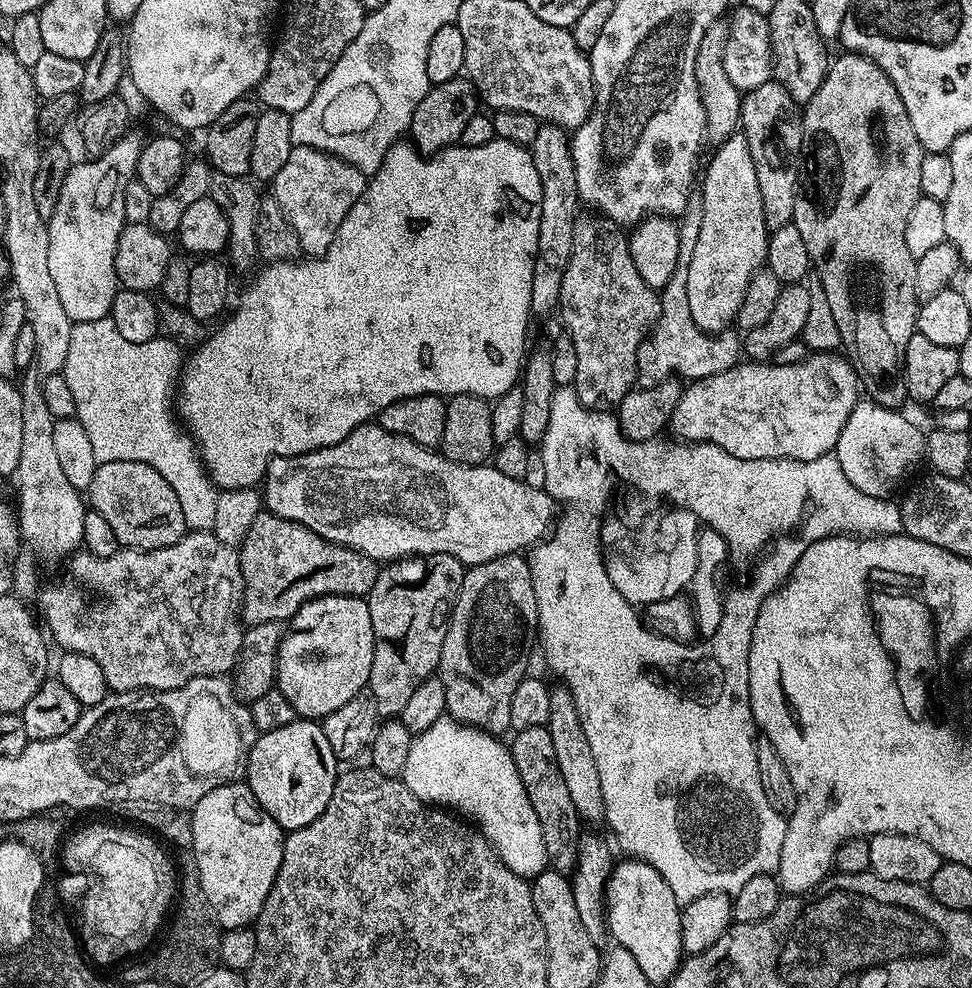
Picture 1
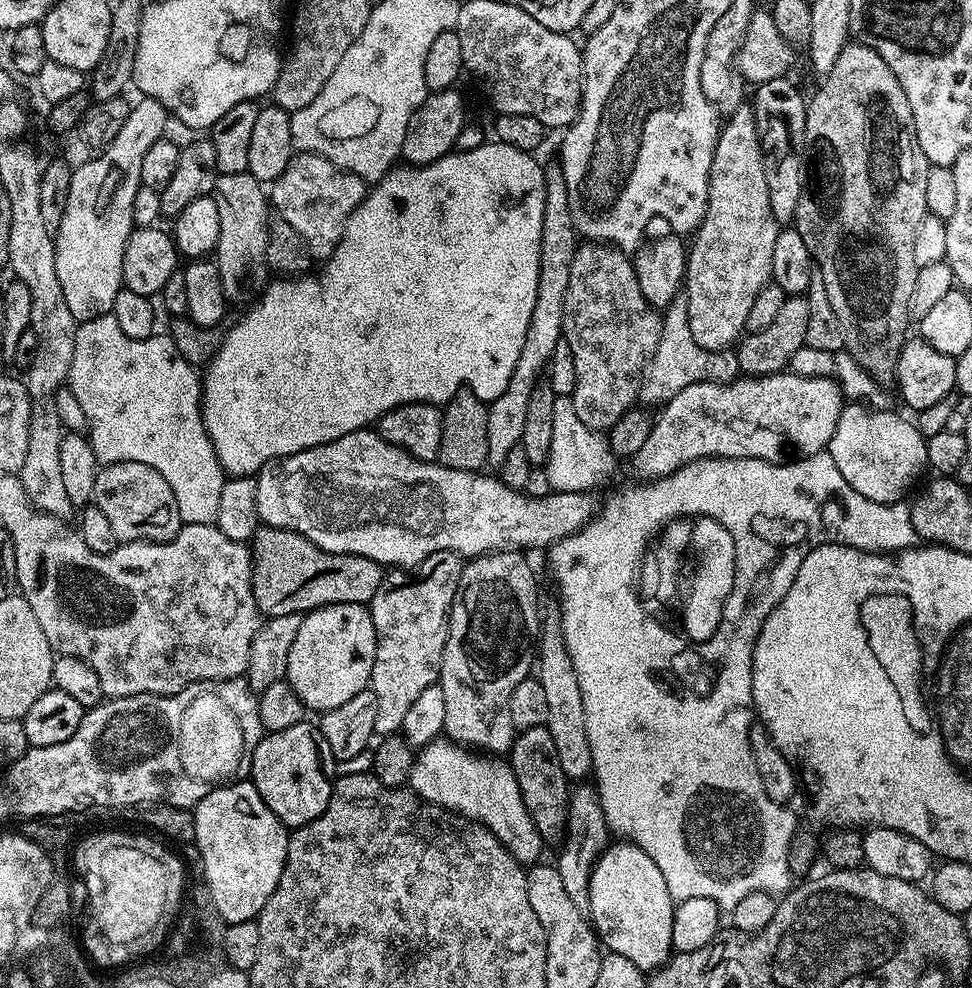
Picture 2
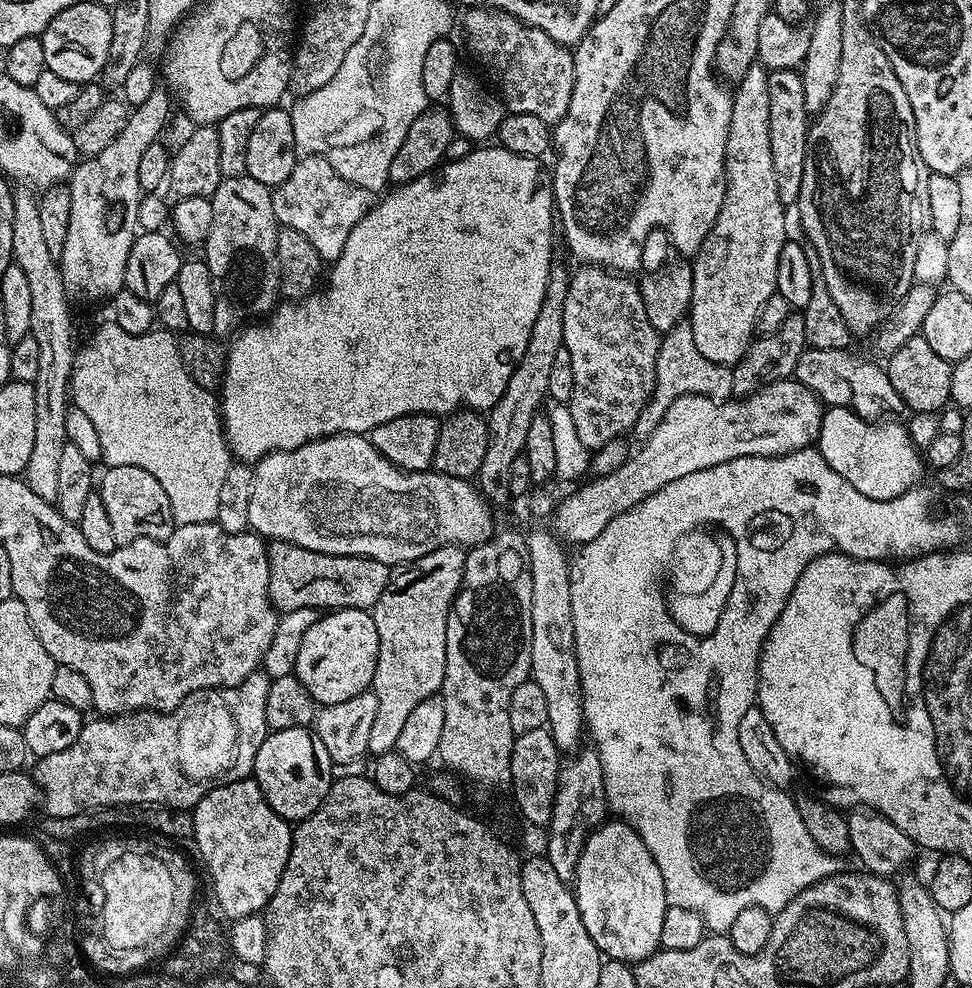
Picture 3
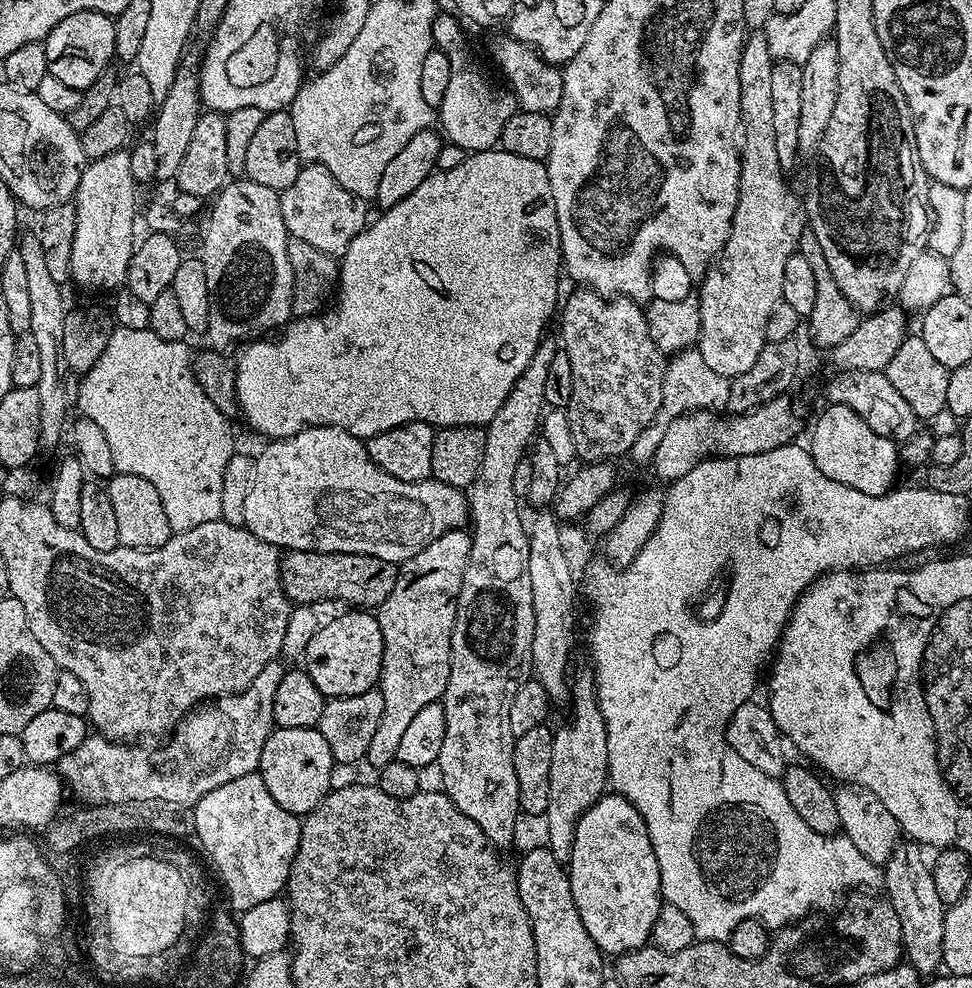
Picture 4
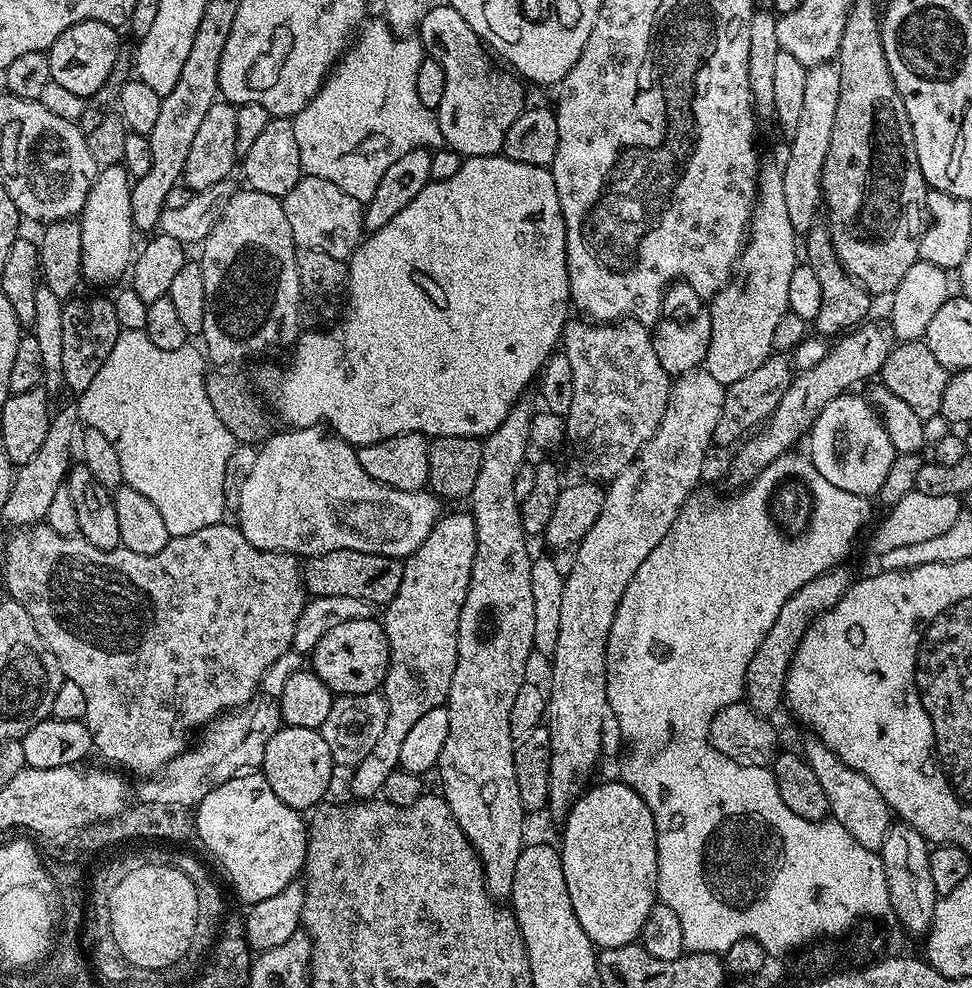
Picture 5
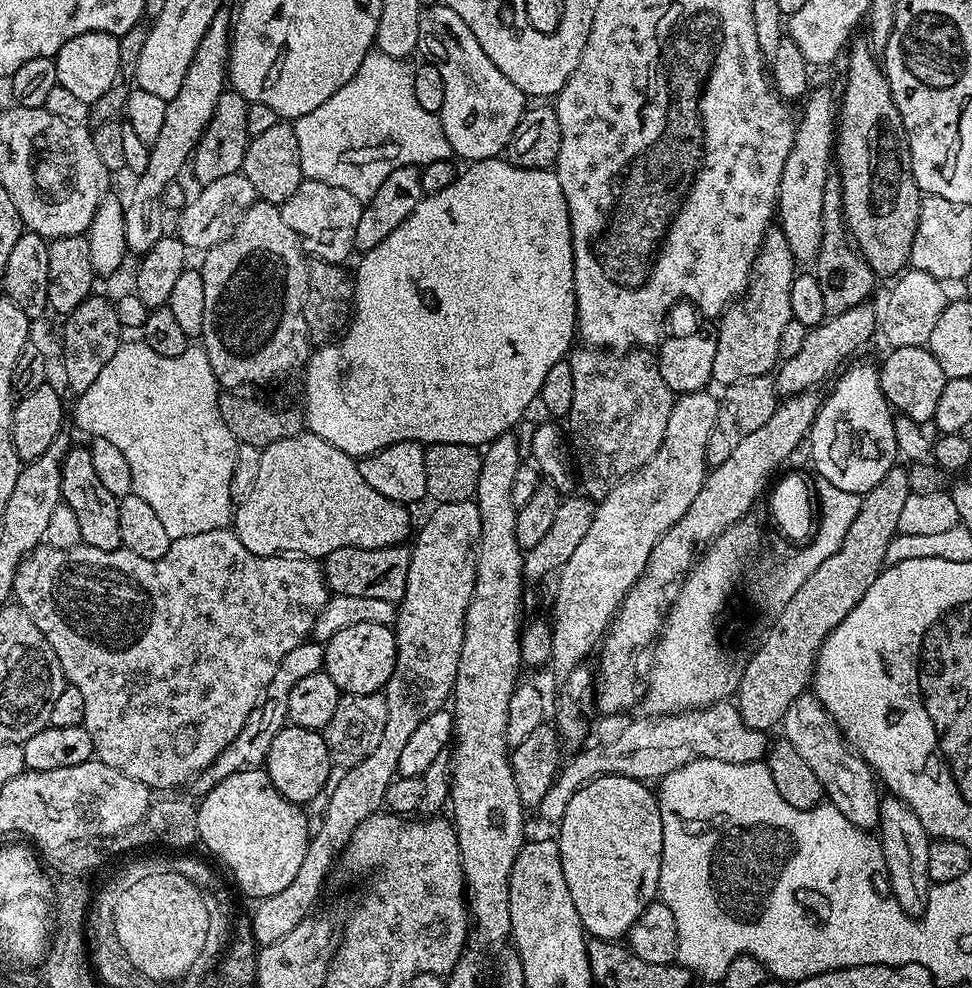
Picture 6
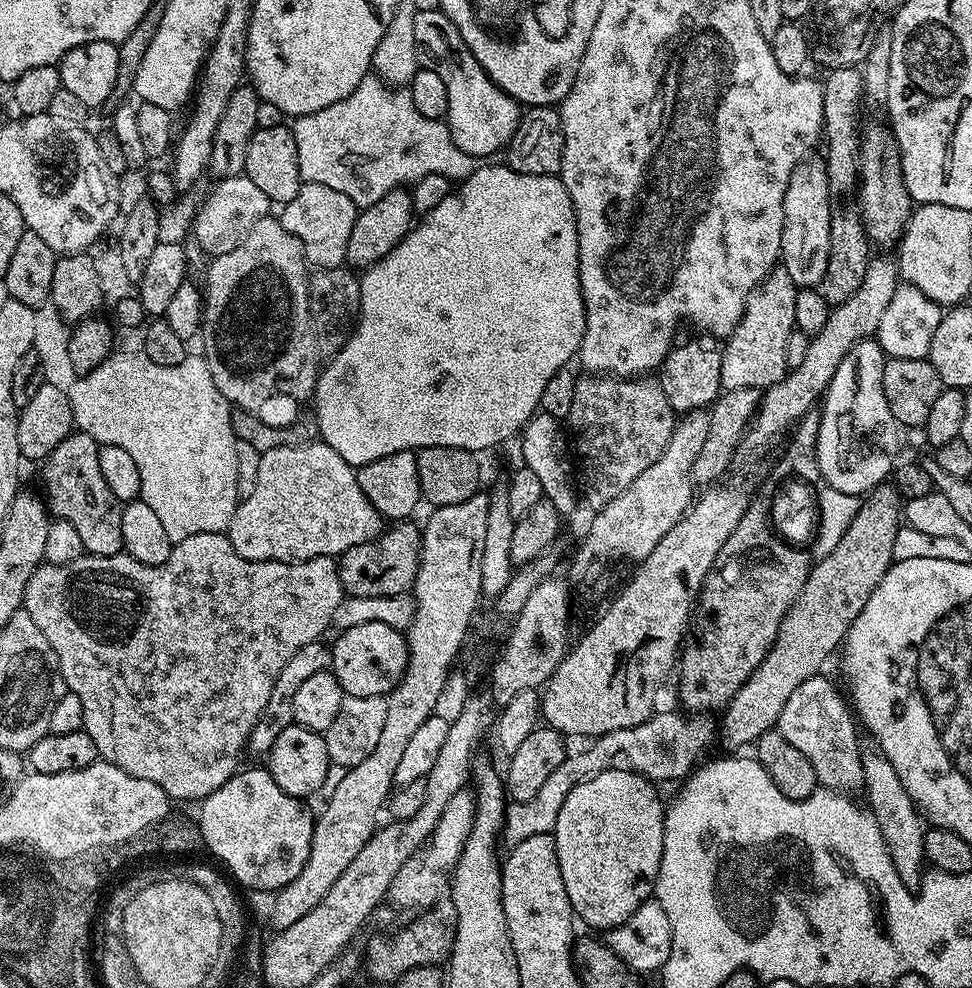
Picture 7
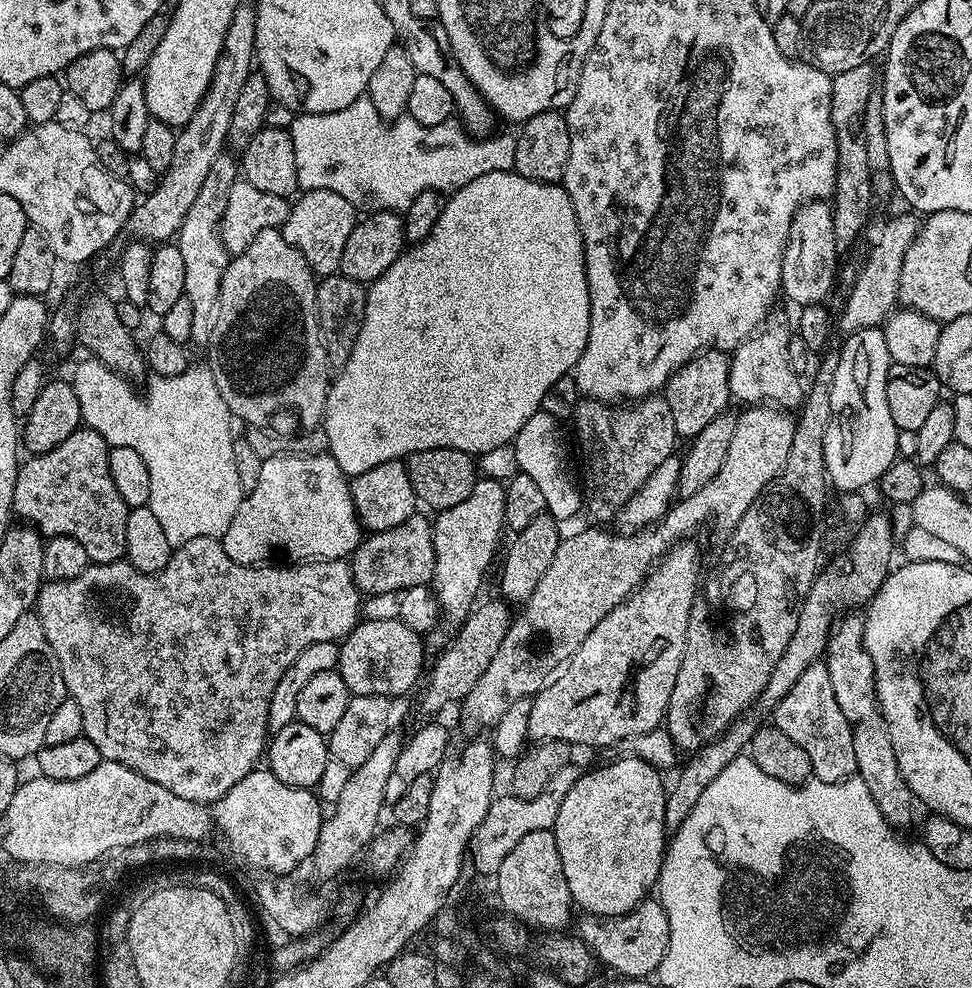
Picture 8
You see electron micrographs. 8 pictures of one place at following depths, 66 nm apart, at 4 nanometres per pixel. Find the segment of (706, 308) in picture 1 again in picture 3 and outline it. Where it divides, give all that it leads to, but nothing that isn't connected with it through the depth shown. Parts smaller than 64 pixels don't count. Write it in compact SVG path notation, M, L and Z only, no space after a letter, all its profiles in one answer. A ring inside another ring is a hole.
M753 62L741 80L735 81L732 92L730 126L726 138L724 181L726 194L722 210L708 231L699 252L691 257L692 306L690 323L694 334L694 346L710 362L735 366L746 354L757 335L756 319L762 306L776 295L778 282L778 254L789 239L788 224L784 221L786 205L778 198L778 181L774 179L774 154L770 154L770 86L769 69Z

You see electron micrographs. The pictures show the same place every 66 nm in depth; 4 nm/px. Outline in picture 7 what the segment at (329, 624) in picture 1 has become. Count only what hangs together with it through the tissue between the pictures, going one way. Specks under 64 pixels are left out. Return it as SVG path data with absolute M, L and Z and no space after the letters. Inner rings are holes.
M366 622L362 626L343 629L336 641L331 641L332 667L330 671L336 675L345 696L370 698L371 696L387 697L388 693L398 686L408 665L408 637L404 632L394 630L394 626L386 626L386 622Z

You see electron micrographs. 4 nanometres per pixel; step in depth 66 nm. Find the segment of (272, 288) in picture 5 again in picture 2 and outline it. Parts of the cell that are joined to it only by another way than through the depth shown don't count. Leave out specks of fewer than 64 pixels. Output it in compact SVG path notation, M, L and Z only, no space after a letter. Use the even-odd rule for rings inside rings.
M247 171L217 175L214 195L218 202L218 218L222 222L222 231L218 234L218 246L214 253L218 274L222 278L222 290L229 305L248 306L270 283L266 258L270 200L265 185Z

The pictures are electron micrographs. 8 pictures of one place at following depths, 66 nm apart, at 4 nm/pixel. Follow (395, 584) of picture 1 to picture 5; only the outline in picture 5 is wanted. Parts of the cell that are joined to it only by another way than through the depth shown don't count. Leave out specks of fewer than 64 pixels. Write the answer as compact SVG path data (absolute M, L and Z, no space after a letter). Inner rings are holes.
M452 512L441 515L436 522L436 529L414 550L412 556L404 560L402 586L398 586L398 594L383 609L382 623L388 639L390 658L388 673L382 685L382 695L388 713L386 714L386 730L378 737L374 750L362 758L360 764L351 769L352 792L356 798L372 798L383 789L386 778L395 768L400 767L402 745L411 730L429 710L443 708L447 705L450 694L450 682L454 682L454 666L458 662L458 618L462 614L462 602L466 602L466 590L470 586L470 574L476 557L476 523L467 512Z

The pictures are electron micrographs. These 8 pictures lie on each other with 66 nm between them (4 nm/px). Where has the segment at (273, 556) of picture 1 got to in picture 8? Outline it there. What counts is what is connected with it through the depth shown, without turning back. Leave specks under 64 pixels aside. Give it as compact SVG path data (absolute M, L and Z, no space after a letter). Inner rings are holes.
M417 514L406 518L394 530L365 535L350 557L356 588L365 597L390 594L390 590L406 590L406 586L431 585L434 574L434 538L432 520Z

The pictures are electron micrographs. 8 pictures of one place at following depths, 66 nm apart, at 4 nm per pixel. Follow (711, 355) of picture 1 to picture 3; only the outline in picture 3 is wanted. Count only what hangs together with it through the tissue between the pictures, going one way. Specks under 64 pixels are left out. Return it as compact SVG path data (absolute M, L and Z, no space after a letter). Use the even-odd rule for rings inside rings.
M682 322L674 326L668 332L663 333L660 341L660 353L656 363L656 385L648 404L642 410L634 429L637 441L647 440L650 434L662 422L666 410L674 406L674 402L683 396L711 396L717 402L723 402L733 395L732 390L732 368L723 364L710 362L710 358L703 356L694 346L694 334L692 325Z

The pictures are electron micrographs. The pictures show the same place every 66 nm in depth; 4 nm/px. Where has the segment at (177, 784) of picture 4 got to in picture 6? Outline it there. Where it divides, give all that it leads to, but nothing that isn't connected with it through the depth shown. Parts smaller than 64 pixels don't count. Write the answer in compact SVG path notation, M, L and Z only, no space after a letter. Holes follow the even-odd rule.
M305 642L294 646L294 650L290 650L290 654L286 654L286 658L282 658L282 662L278 666L278 674L274 674L270 689L271 698L265 699L260 707L252 711L246 726L238 734L238 738L234 738L234 742L230 742L230 746L226 746L226 750L222 750L222 754L218 754L218 758L205 772L200 773L195 780L191 781L190 788L193 788L197 794L203 794L209 792L218 782L230 778L230 774L264 768L270 750L270 742L274 742L274 738L281 728L285 727L288 720L288 699L290 690L294 690L294 682L302 682L302 678L306 678L306 674L314 674L321 671L323 667L324 645Z

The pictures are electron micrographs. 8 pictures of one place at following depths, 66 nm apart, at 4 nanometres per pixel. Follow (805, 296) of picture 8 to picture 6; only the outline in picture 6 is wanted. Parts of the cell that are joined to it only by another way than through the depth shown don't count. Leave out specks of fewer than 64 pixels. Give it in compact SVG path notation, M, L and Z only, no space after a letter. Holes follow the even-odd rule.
M813 87L803 101L804 114L800 114L796 127L794 146L790 148L790 158L782 166L782 182L778 190L776 207L778 209L778 228L784 233L790 254L797 265L808 266L815 261L818 246L822 246L822 194L826 194L826 178L834 164L834 145L838 129L838 100L832 97L828 88Z

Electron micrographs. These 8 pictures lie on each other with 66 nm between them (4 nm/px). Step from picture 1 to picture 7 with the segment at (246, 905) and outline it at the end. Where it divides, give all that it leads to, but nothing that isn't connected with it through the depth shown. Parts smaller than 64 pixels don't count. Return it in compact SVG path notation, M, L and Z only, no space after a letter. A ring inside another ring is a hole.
M267 767L246 768L237 771L225 784L218 786L218 790L199 801L198 827L204 839L204 848L212 851L232 871L231 879L240 888L257 888L260 892L275 894L294 882L294 878L302 874L302 866L306 866L306 858L310 854L314 812L304 805L307 803L301 797L286 794L286 790L282 790L282 786L274 782Z

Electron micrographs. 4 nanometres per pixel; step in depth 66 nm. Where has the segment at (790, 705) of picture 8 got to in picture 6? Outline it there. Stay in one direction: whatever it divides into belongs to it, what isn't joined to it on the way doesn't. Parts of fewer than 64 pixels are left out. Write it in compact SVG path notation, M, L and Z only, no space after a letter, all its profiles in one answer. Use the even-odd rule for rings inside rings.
M805 694L786 710L782 721L783 739L798 750L810 770L814 770L818 782L822 782L827 799L856 828L872 830L880 822L880 798L881 791L878 789L878 777L872 767L864 759L857 756L848 747L840 727L832 721L831 714L824 709L822 702L815 694Z

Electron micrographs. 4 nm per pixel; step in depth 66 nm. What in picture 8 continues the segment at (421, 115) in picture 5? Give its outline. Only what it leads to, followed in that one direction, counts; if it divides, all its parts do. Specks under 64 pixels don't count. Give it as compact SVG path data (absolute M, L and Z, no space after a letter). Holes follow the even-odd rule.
M367 98L355 100L346 110L334 110L330 114L300 114L291 129L294 142L294 166L298 166L298 185L303 191L334 190L342 194L357 210L369 212L403 213L426 190L451 194L466 182L482 178L482 174L510 172L516 167L516 136L485 135L473 139L468 129L460 122L447 120L442 126L422 126L407 114L391 121L383 120L374 110L374 102Z

